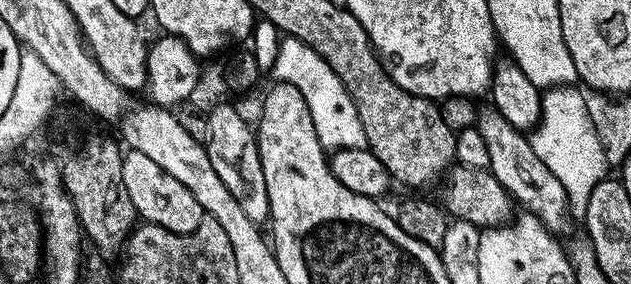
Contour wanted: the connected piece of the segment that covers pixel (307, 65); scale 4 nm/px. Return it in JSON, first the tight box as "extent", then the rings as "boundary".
{"extent":[273,41,367,151],"boundary":[[[294,41],[280,42],[273,75],[278,82],[293,85],[301,93],[301,97],[305,99],[305,105],[309,107],[309,117],[313,117],[313,129],[317,133],[319,144],[323,148],[344,151],[345,149],[357,149],[358,147],[367,146],[365,129],[357,117],[357,109],[353,105],[345,85],[341,85],[337,73],[333,73],[333,69],[329,69],[327,62],[317,53],[313,53],[313,49],[309,49],[309,45]]]}

